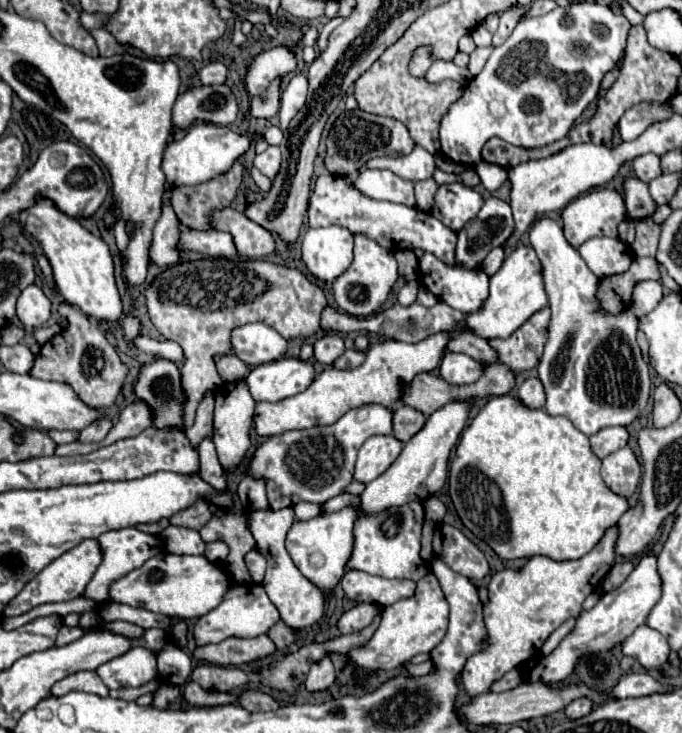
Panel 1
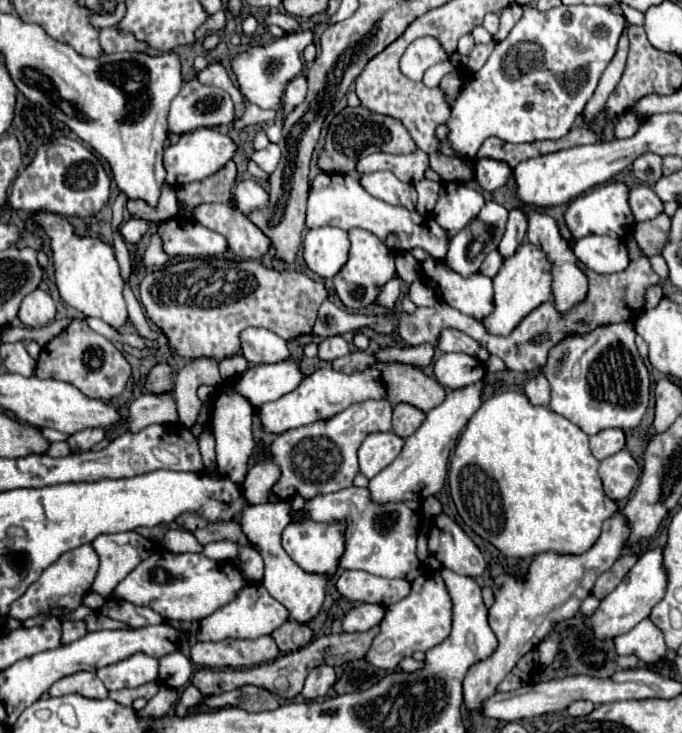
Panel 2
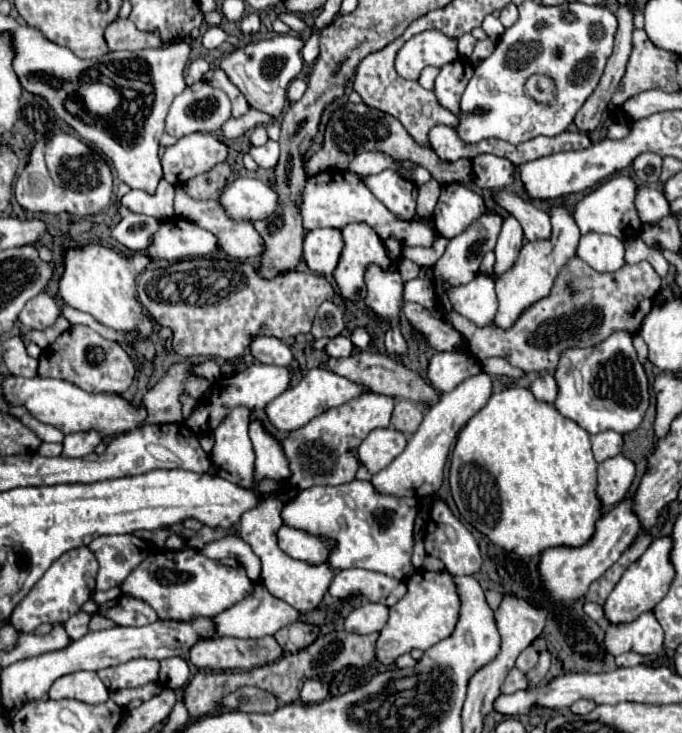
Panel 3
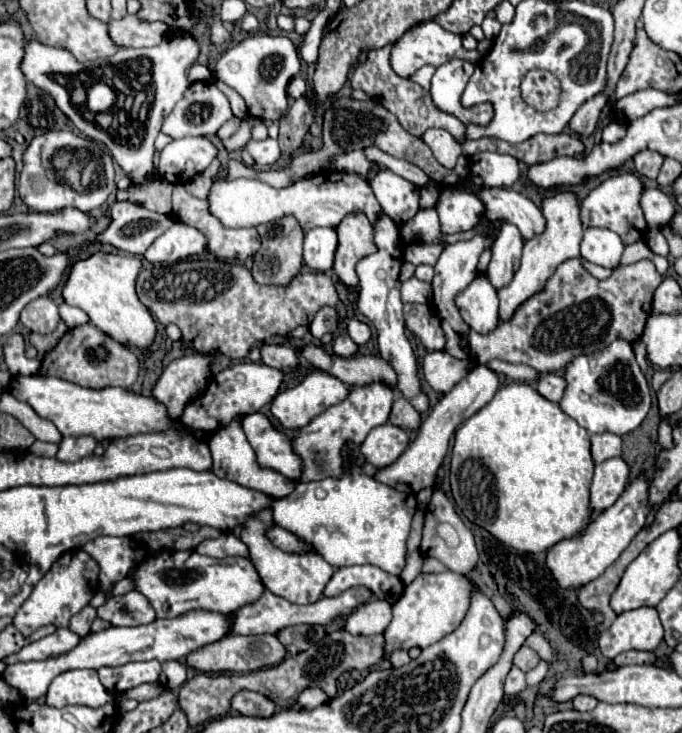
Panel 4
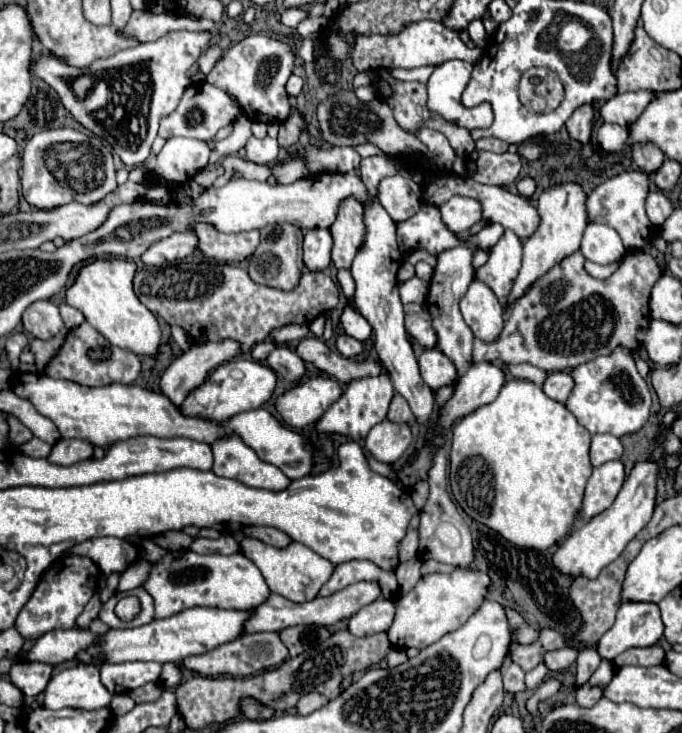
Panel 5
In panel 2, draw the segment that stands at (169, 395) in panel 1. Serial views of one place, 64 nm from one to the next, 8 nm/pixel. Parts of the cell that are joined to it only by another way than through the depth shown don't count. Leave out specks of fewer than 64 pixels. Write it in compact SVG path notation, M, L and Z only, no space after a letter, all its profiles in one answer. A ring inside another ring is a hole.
M158 364L152 368L150 378L146 382L146 390L160 394L164 390L172 390L172 368L168 364Z

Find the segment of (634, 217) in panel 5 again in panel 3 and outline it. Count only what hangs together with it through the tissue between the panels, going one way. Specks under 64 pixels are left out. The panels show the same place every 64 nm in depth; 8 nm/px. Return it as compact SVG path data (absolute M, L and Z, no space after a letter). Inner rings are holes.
M614 176L602 182L598 188L594 188L590 194L584 196L574 208L574 218L582 234L586 232L604 232L612 234L620 240L630 240L636 238L642 232L642 222L638 216L638 210L634 206L634 196L636 196L636 182L630 176Z

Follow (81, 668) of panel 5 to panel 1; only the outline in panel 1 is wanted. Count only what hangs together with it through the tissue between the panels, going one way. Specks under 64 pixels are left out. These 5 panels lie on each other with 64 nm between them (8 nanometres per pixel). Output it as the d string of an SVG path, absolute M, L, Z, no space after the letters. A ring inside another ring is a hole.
M76 672L76 674L70 674L62 680L58 680L54 686L52 686L52 696L64 696L72 690L78 690L78 692L88 692L88 694L98 694L98 696L108 696L108 688L104 686L104 682L98 678L96 672Z

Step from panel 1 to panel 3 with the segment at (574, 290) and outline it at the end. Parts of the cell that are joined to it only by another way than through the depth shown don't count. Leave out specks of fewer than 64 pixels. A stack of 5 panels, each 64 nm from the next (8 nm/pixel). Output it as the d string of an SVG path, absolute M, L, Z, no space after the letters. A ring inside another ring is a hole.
M508 190L496 192L494 202L496 202L498 208L506 210L510 216L514 216L520 222L526 240L548 238L548 234L550 234L550 218L548 218L546 212L538 210L532 202L522 200L520 196L516 196L514 192L508 192ZM624 332L612 334L592 350L566 350L554 378L560 386L560 394L554 402L556 410L590 434L604 430L620 434L632 432L640 426L650 404L646 372L636 358L632 336Z

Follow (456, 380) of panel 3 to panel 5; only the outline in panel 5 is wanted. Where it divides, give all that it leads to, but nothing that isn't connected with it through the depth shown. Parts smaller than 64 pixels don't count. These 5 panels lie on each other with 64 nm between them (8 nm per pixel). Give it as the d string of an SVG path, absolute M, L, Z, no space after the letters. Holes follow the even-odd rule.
M434 348L424 350L420 354L418 366L420 366L422 380L432 390L438 390L440 386L446 386L448 382L456 382L456 368L452 366L452 362L448 362L448 358L444 358L444 354L440 354Z

